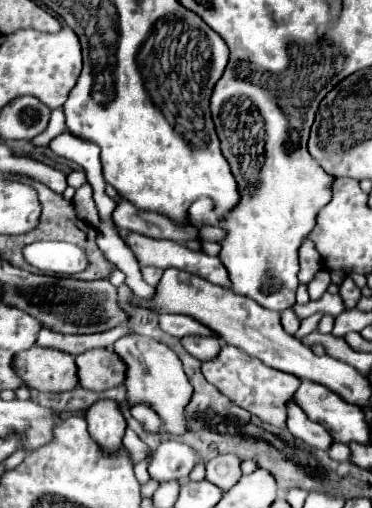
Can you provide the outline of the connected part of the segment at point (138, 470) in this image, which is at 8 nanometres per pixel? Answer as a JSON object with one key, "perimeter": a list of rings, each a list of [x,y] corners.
{"perimeter":[[[150,453],[144,461],[134,466],[135,476],[141,485],[145,484],[149,480],[148,463],[150,462],[151,456],[152,453]]]}

